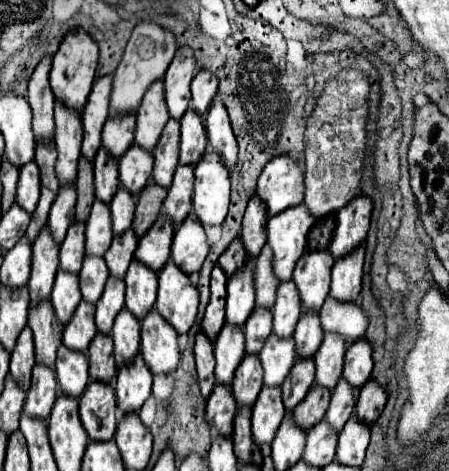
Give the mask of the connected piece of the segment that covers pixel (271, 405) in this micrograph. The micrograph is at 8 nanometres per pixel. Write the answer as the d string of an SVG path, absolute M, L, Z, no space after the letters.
M263 387L259 399L253 405L253 441L261 449L263 445L271 445L275 433L285 417L285 407L281 403L279 387Z

